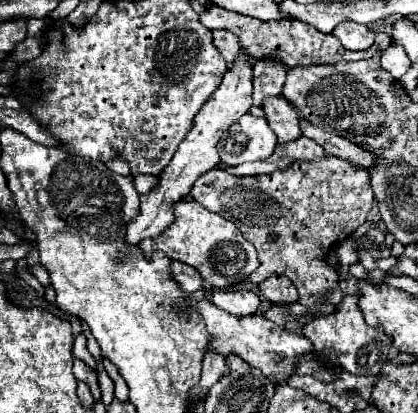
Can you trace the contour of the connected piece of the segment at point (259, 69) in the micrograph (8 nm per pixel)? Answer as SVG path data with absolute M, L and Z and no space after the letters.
M258 60L254 64L254 106L262 108L266 96L280 96L286 80L286 68L278 62Z

